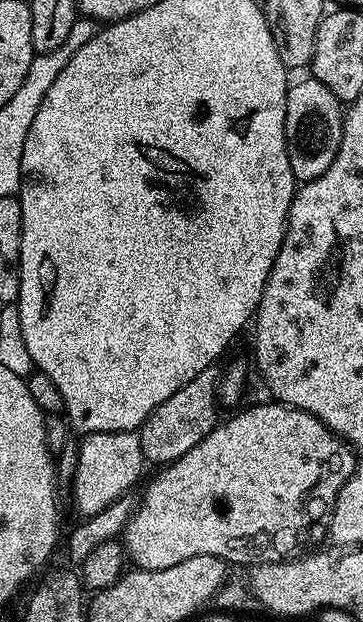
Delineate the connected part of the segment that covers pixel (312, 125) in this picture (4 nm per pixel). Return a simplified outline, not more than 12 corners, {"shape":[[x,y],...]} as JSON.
{"shape":[[293,80],[285,141],[293,179],[335,162],[343,102],[323,82]]}

